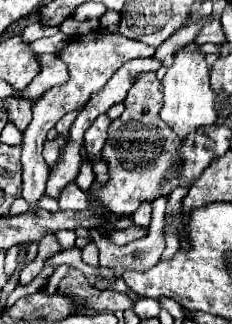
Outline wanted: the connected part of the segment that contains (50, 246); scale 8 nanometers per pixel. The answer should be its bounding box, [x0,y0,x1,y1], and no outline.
[35,234,63,268]

